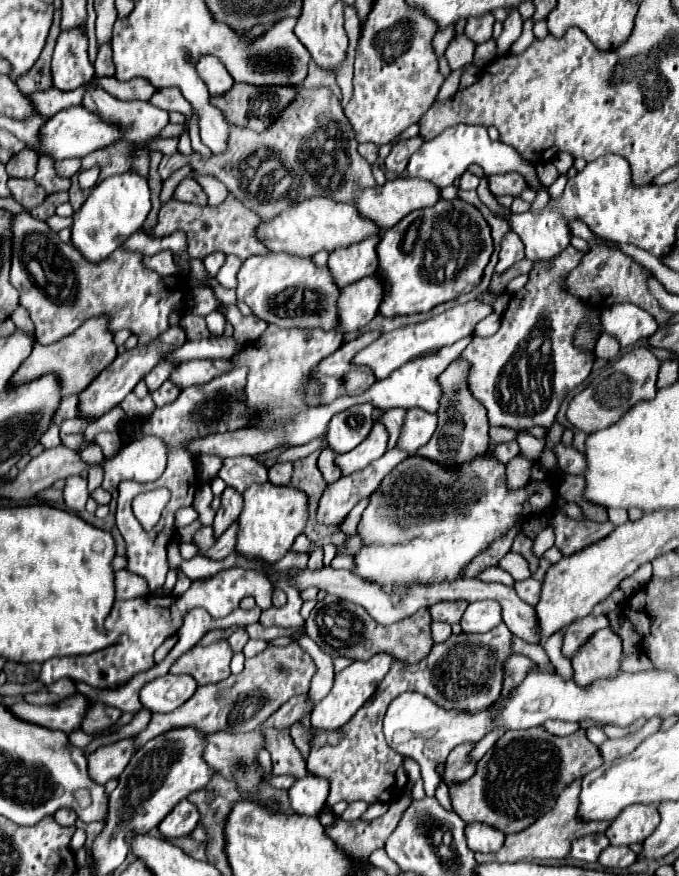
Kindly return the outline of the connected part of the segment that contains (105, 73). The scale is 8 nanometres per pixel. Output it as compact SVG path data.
M111 42L99 47L94 69L96 77L113 77L115 75Z

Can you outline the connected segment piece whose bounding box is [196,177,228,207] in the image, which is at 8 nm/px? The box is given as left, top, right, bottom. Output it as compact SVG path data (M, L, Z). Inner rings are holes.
M196 177L196 181L198 181L198 183L202 185L202 189L206 191L208 203L210 203L212 207L218 207L218 203L222 203L222 201L228 197L226 187L224 187L220 181L216 181L214 177Z

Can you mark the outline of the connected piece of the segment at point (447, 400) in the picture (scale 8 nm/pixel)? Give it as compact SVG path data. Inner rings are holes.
M458 359L448 365L448 369L440 375L440 385L444 389L442 407L438 411L438 429L434 431L434 437L418 449L418 455L424 459L436 461L446 467L458 467L462 463L470 463L476 457L482 457L488 451L488 419L486 409L472 397L468 385L468 363Z

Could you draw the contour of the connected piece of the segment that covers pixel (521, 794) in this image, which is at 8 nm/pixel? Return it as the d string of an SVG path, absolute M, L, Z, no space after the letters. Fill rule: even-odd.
M532 727L524 731L506 731L506 735L478 761L478 771L474 773L474 777L450 787L452 807L466 823L480 821L494 829L500 829L506 835L518 833L530 827L538 817L548 813L554 807L558 795L574 779L584 777L586 773L594 771L600 765L602 765L602 757L598 753L598 747L586 739L584 729L578 729L574 735L568 735L568 737L550 735L544 727Z

